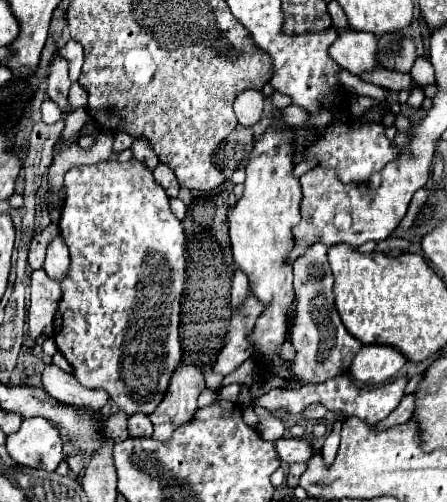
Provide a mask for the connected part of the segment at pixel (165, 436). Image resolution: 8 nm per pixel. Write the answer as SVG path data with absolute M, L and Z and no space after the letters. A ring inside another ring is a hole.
M180 365L168 387L166 399L150 413L154 439L166 443L176 427L190 423L198 409L198 395L204 389L204 375L194 365Z

